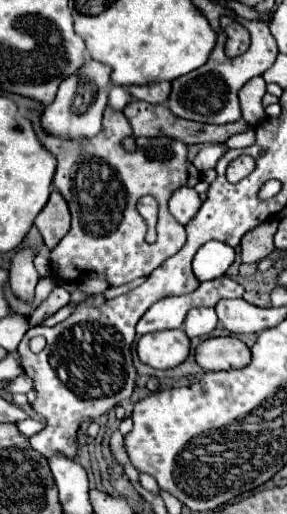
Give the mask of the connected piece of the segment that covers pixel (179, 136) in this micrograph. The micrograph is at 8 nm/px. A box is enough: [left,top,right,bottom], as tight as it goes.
[124,99,246,145]

